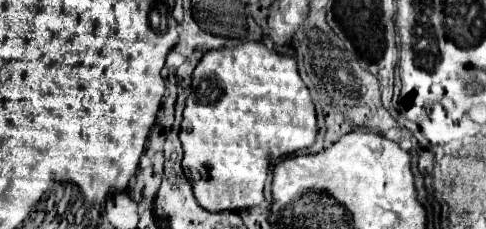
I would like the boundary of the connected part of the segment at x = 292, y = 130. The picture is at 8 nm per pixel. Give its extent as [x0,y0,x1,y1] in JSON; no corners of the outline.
[180,42,318,212]

